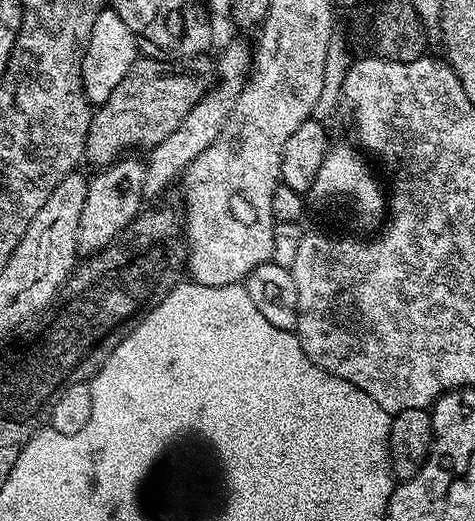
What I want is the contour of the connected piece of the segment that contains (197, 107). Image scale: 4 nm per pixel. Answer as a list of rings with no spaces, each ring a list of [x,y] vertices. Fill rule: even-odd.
[[[232,44],[221,54],[220,60],[218,56],[214,64],[216,77],[212,87],[194,105],[190,114],[186,114],[186,118],[182,118],[182,122],[178,122],[178,130],[173,130],[167,138],[162,138],[162,142],[158,142],[158,146],[154,146],[147,153],[144,170],[145,197],[152,198],[152,196],[158,195],[175,176],[176,179],[181,177],[190,162],[198,154],[202,154],[202,150],[206,150],[206,146],[210,146],[214,142],[214,138],[218,138],[238,94],[242,94],[244,83],[248,81],[252,58],[253,53],[250,51],[249,45],[247,48],[244,44]]]

